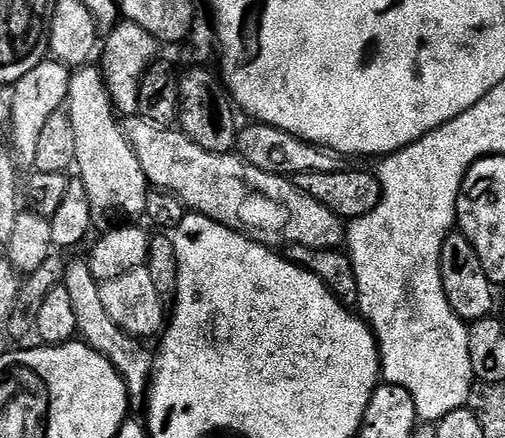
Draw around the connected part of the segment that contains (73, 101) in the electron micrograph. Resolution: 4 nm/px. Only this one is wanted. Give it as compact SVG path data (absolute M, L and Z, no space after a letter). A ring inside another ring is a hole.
M85 66L72 72L66 113L74 128L74 168L80 171L77 172L78 179L82 186L86 186L92 219L97 225L112 226L117 222L132 222L144 216L150 185L142 174L142 166L138 166L138 158L130 142L124 137L118 113L112 107L108 87L104 85L103 71L99 67L92 67Z

